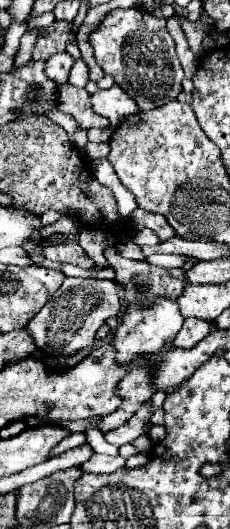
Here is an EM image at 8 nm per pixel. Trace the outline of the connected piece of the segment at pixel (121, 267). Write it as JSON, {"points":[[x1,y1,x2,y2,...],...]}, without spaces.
{"points":[[107,247,105,249,105,259,107,263,115,269,115,279,125,285,125,301,127,303,139,303,143,307,147,307,151,303,151,299,155,295,165,295,169,299,175,299,181,295,181,291,185,291,185,287,189,283,185,283,185,275,183,269,163,269,163,267,155,267,149,265,147,261,131,261,131,259,123,259,121,253,115,247]]}

